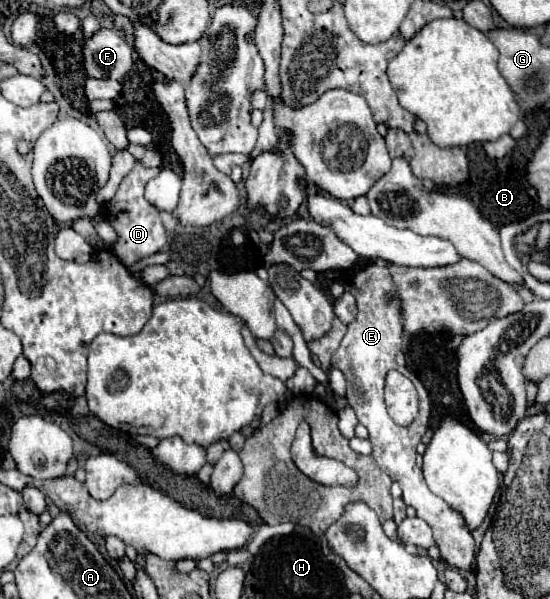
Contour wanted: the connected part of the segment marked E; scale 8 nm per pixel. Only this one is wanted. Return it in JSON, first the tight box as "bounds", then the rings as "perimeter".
{"bounds":[332,266,476,570],"perimeter":[[[368,266],[360,270],[354,280],[350,282],[350,292],[354,294],[358,302],[358,316],[354,322],[348,324],[346,336],[342,338],[338,350],[332,356],[332,368],[342,370],[346,376],[346,400],[348,406],[356,412],[356,418],[360,424],[368,428],[370,444],[372,444],[372,456],[380,470],[384,470],[392,480],[396,480],[402,486],[402,498],[406,504],[414,506],[418,516],[424,518],[432,530],[436,546],[440,548],[442,558],[458,568],[458,570],[472,570],[476,566],[476,544],[474,536],[468,530],[464,516],[458,510],[452,510],[442,498],[434,496],[428,490],[428,484],[424,482],[424,474],[416,464],[416,446],[422,440],[428,420],[430,420],[430,398],[420,380],[416,384],[420,394],[420,412],[416,420],[408,426],[398,426],[386,412],[384,406],[384,382],[386,374],[390,370],[398,370],[396,364],[396,352],[402,350],[402,316],[396,306],[396,302],[386,302],[386,296],[392,292],[392,278],[388,274],[388,268],[380,266]]]}

